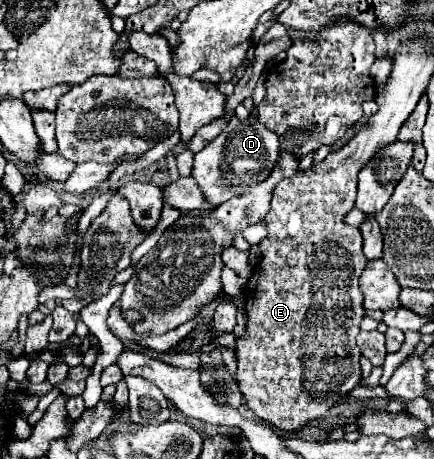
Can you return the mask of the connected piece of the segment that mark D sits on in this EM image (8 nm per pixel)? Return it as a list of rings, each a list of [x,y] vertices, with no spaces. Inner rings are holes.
[[[234,114],[228,120],[226,128],[212,142],[208,142],[208,146],[204,146],[198,154],[194,154],[192,176],[196,178],[206,200],[216,208],[222,202],[244,194],[244,190],[248,190],[256,182],[268,178],[272,166],[276,166],[278,154],[280,154],[280,144],[278,136],[272,130],[268,130],[252,116],[240,120]]]

